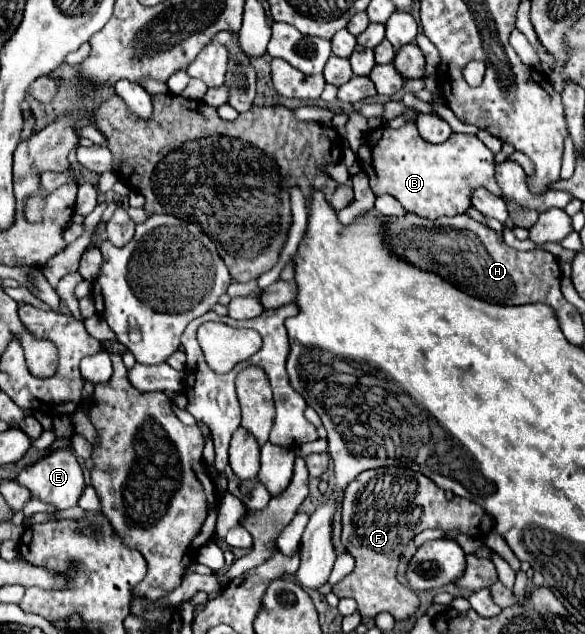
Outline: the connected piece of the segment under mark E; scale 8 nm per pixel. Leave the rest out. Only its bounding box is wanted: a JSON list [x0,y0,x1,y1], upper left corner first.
[16,448,86,510]

